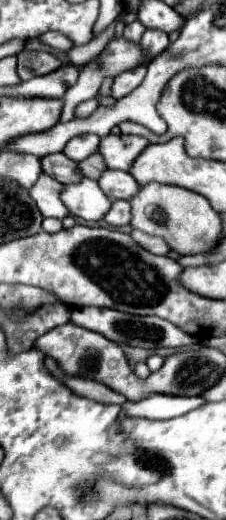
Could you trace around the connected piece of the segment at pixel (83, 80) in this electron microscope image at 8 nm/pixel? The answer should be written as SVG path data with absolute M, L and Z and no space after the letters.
M114 35L104 51L84 65L78 83L64 93L64 109L60 121L74 119L74 107L82 101L96 97L102 81L106 77L116 77L122 71L130 71L138 65L148 65L152 59L144 53L138 43L124 39L122 35Z

